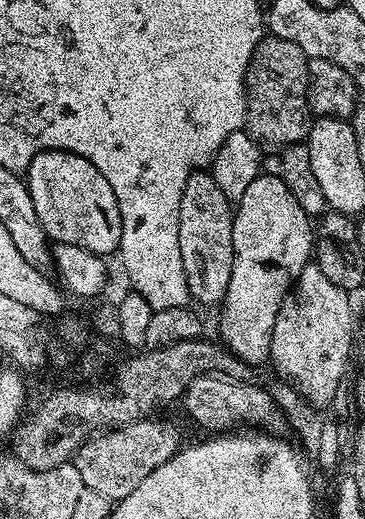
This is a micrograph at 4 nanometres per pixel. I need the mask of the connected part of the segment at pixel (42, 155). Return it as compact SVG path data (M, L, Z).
M54 148L35 154L27 169L27 183L31 198L35 202L35 214L39 214L39 222L50 241L67 246L79 246L102 258L109 258L112 252L114 255L118 251L120 235L123 234L123 222L120 221L115 190L111 190L111 182L107 182L103 174L95 170L91 162L87 162L87 158L83 158L78 152L64 152Z

